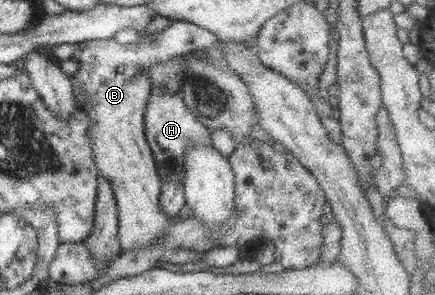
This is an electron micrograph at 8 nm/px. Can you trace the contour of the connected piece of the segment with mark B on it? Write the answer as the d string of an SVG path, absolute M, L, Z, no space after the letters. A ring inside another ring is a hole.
M172 21L162 32L154 33L152 40L140 44L120 45L115 39L96 40L80 44L83 49L76 51L70 60L78 65L78 73L71 78L72 85L84 91L83 109L89 120L89 139L93 150L98 176L112 184L119 212L118 240L122 252L148 248L159 240L171 225L171 220L163 211L160 202L161 182L156 161L145 137L144 114L150 100L152 82L146 76L148 69L160 63L168 63L188 52L202 51L218 42L214 33L188 21Z

